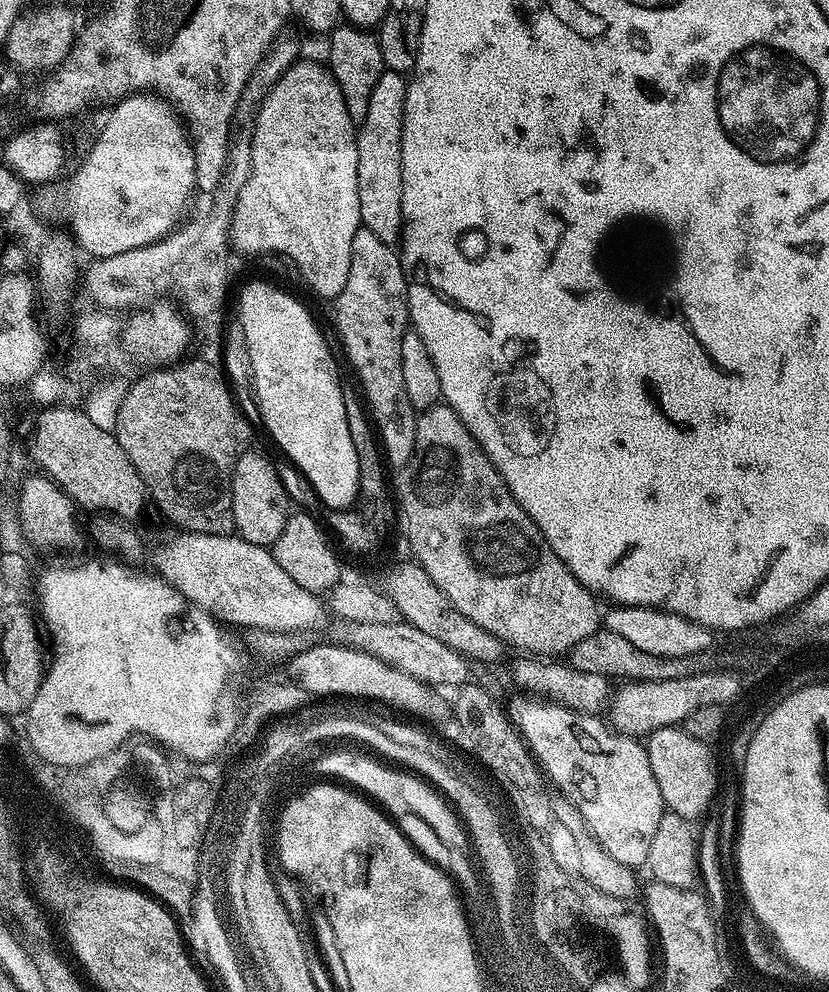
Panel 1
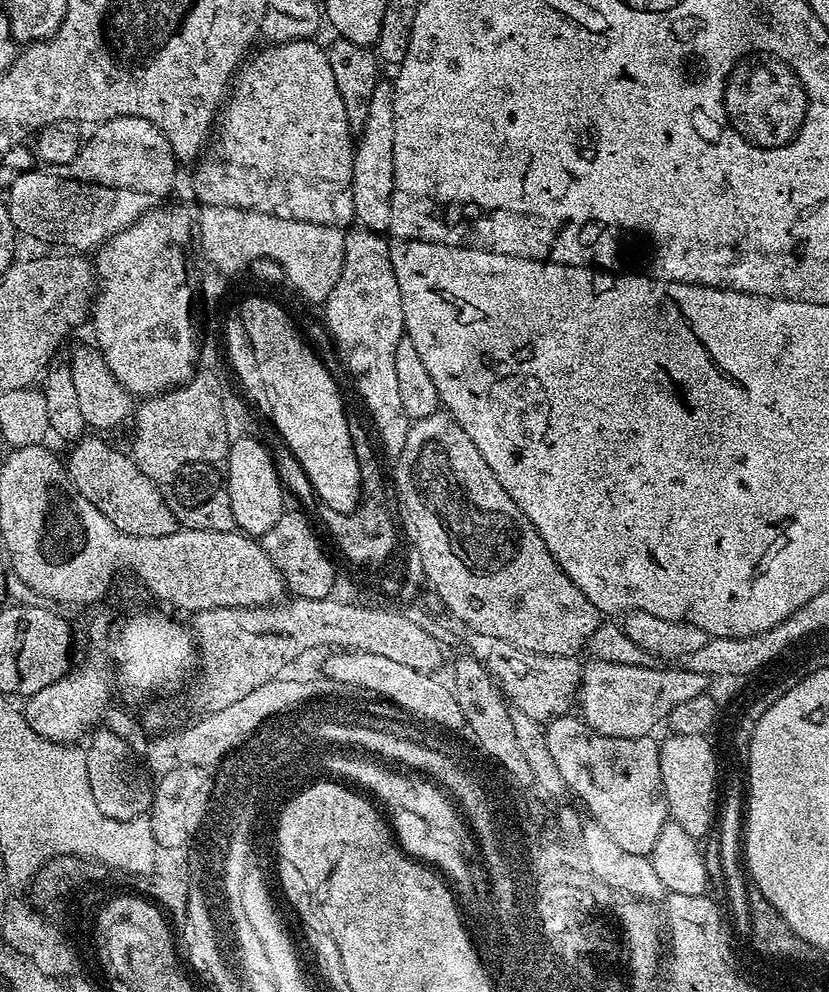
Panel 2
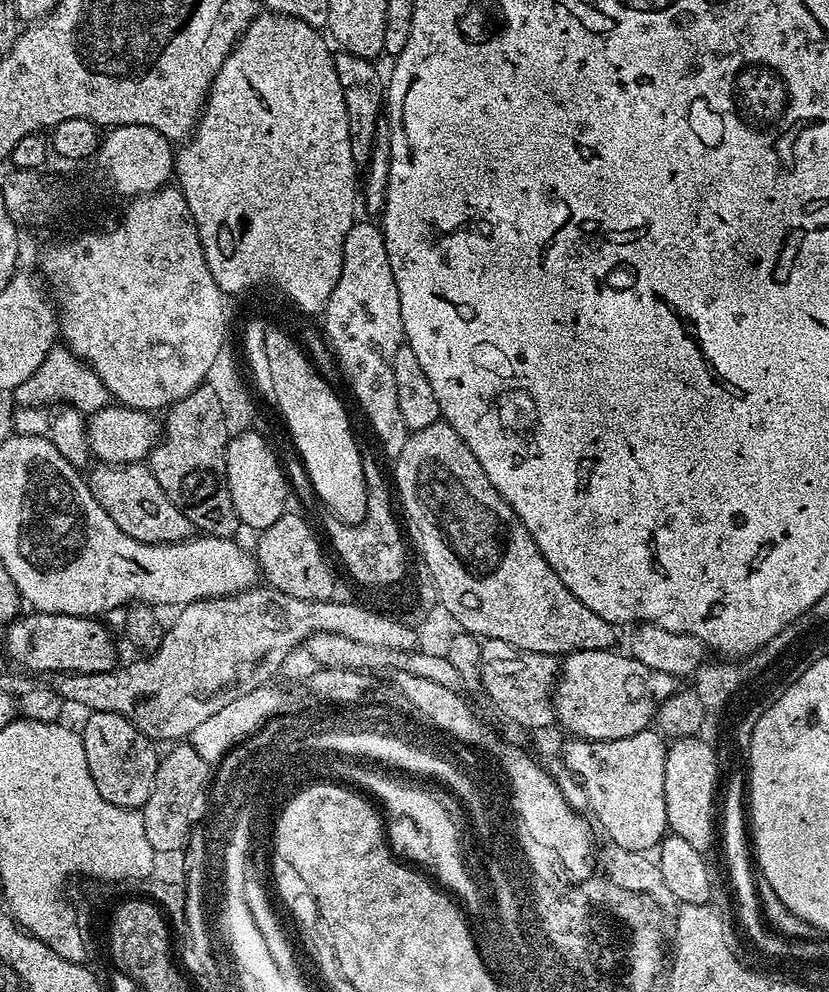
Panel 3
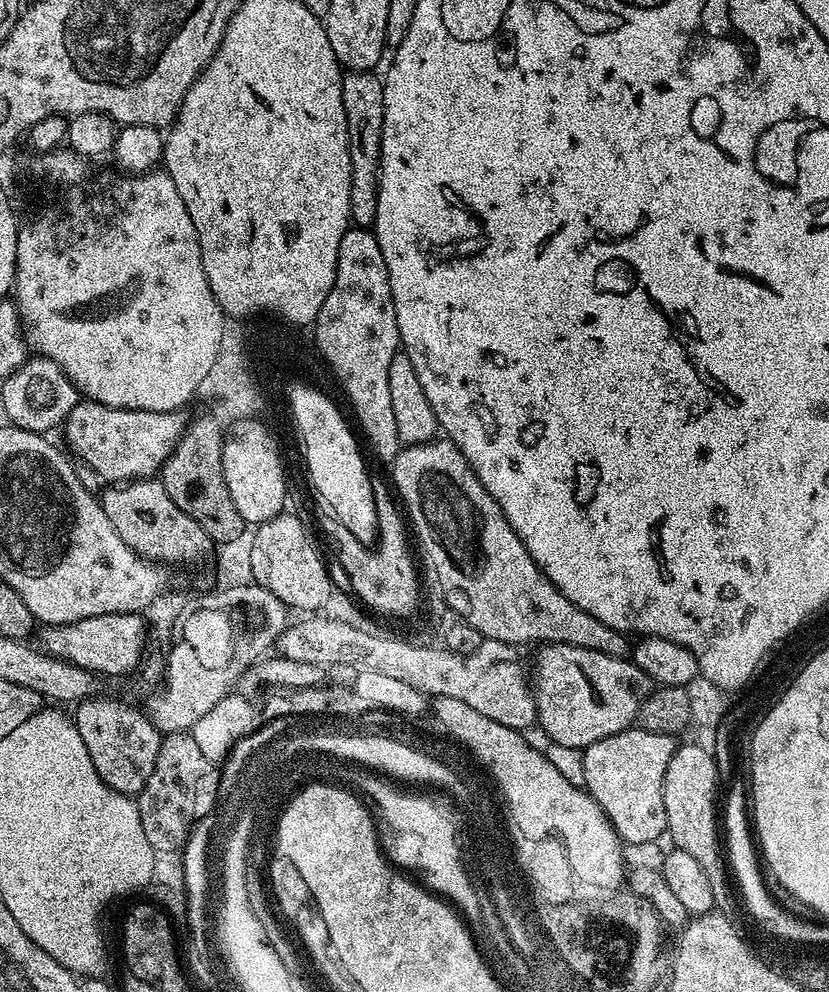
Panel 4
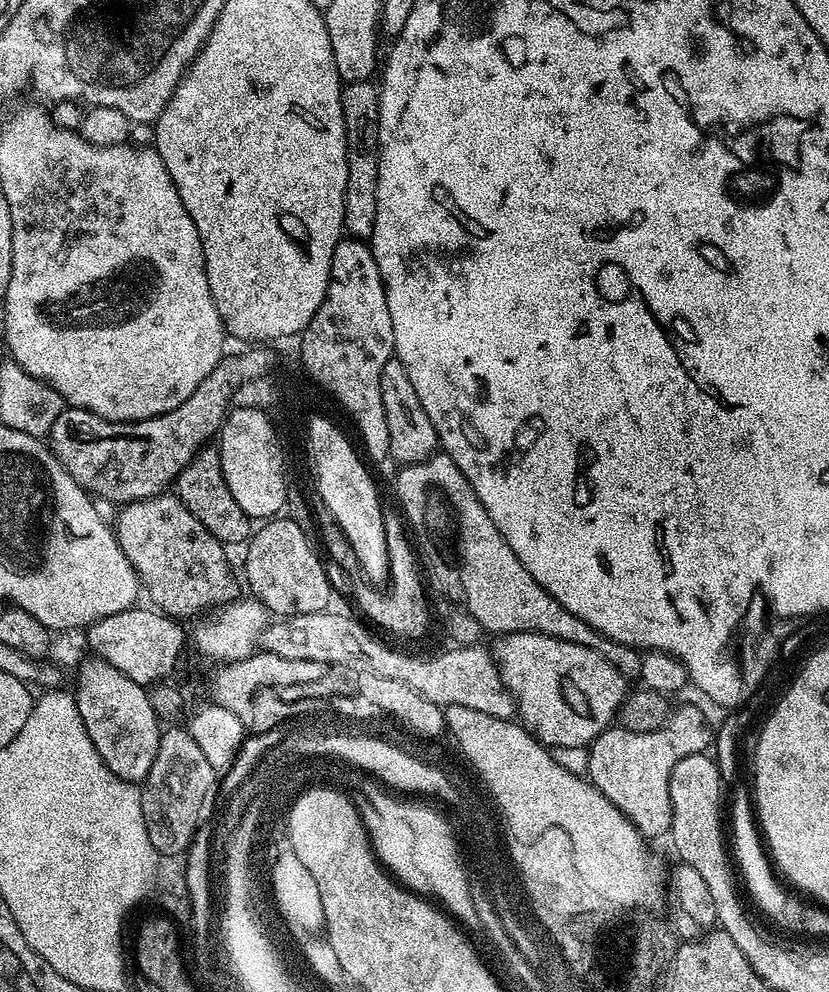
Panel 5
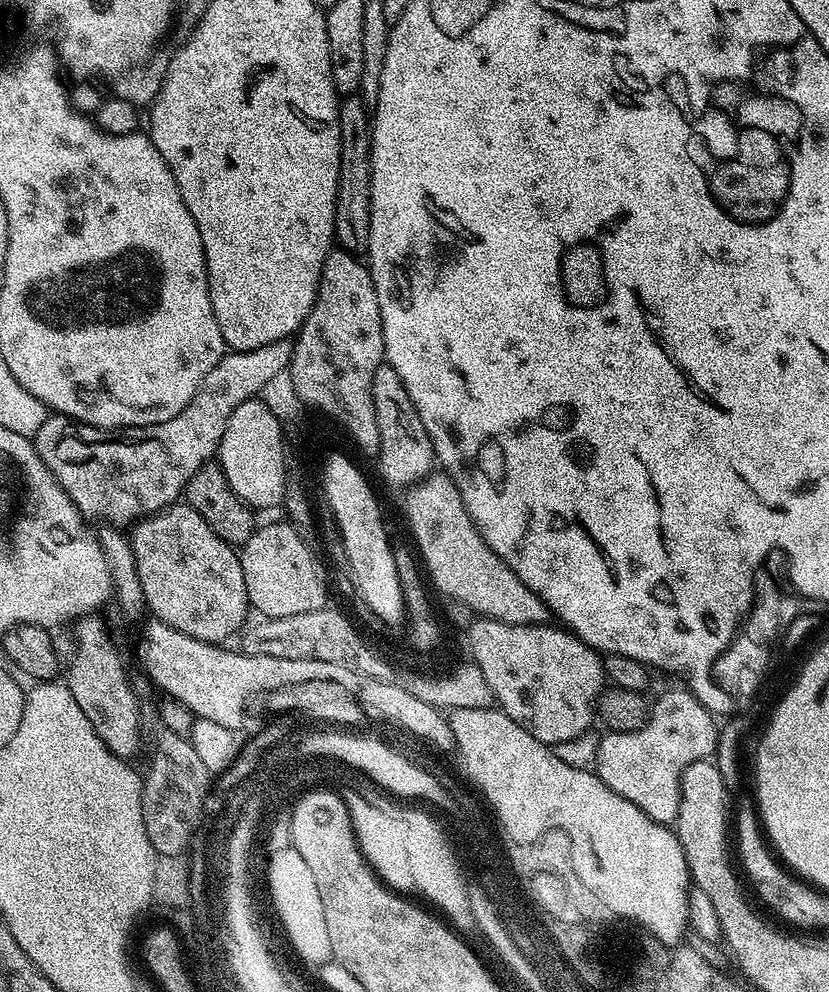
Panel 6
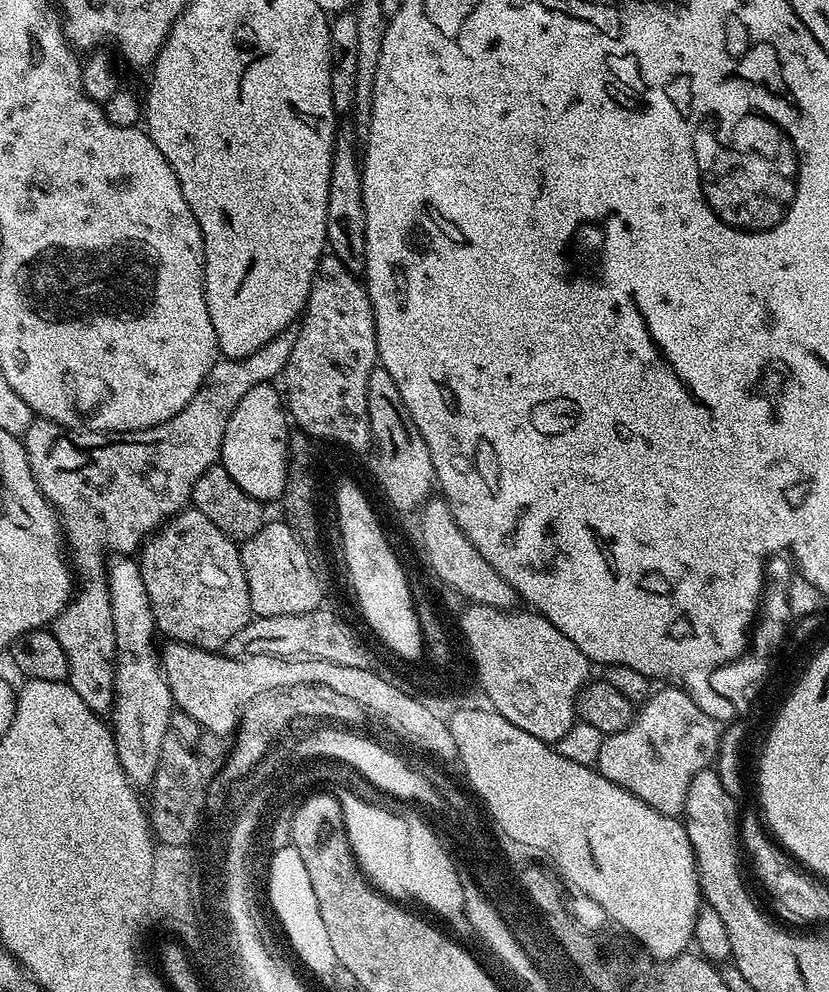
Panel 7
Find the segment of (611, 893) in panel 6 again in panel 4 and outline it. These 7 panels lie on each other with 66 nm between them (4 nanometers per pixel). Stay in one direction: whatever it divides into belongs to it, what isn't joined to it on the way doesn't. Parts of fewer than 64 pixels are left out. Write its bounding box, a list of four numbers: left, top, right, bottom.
[430,696,622,888]

